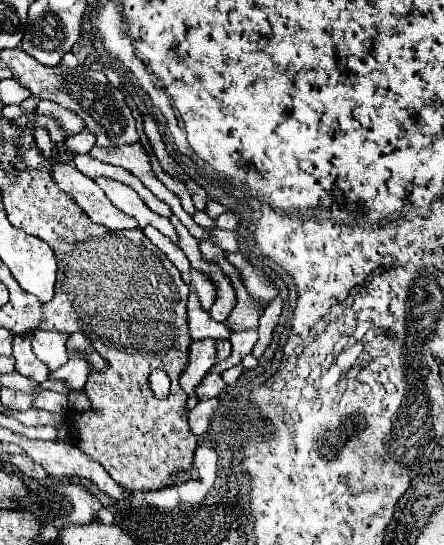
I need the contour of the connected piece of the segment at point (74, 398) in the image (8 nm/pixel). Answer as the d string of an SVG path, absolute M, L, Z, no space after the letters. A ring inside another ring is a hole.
M82 390L70 392L70 394L68 394L68 400L70 400L70 408L72 408L72 410L80 410L80 412L90 410L90 398L88 398L86 392L82 392Z

